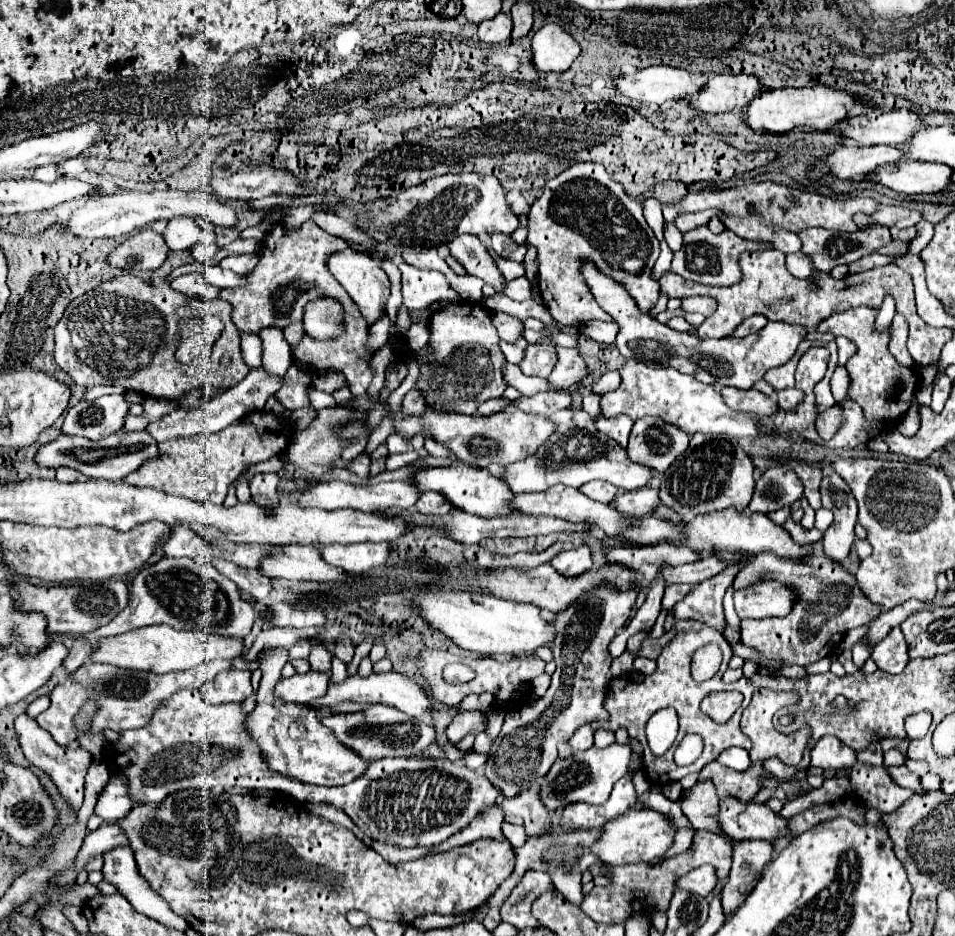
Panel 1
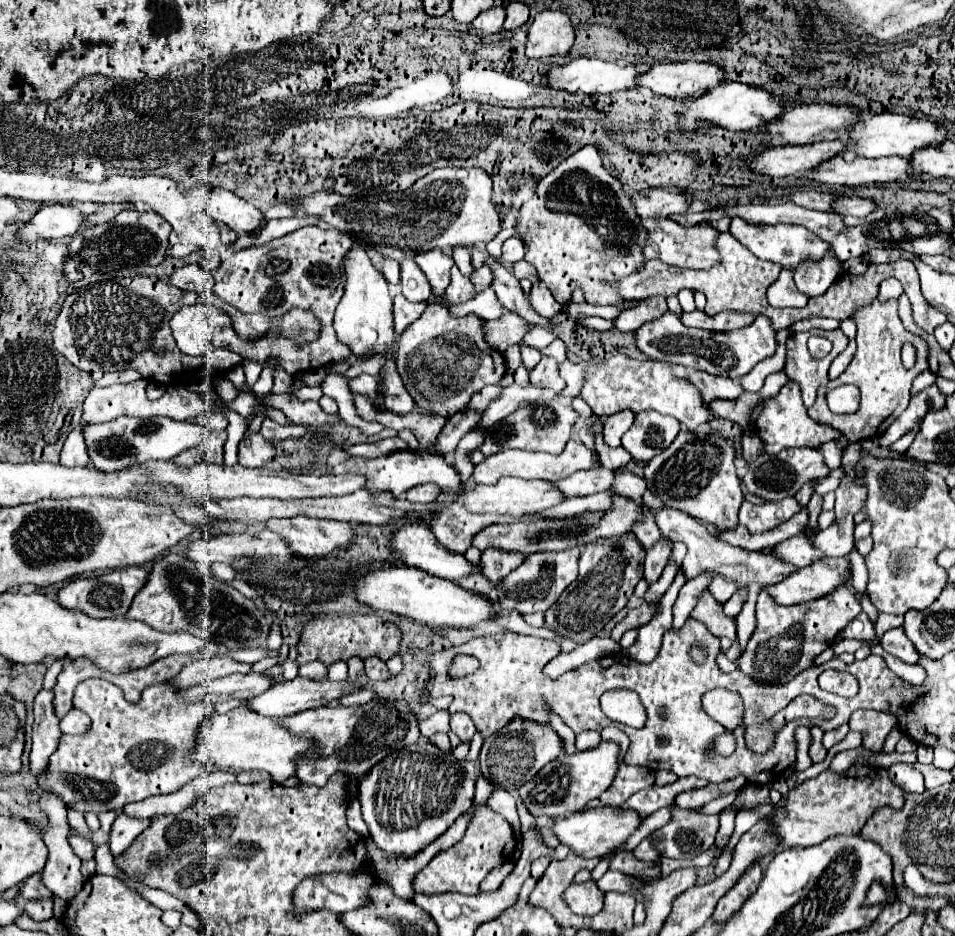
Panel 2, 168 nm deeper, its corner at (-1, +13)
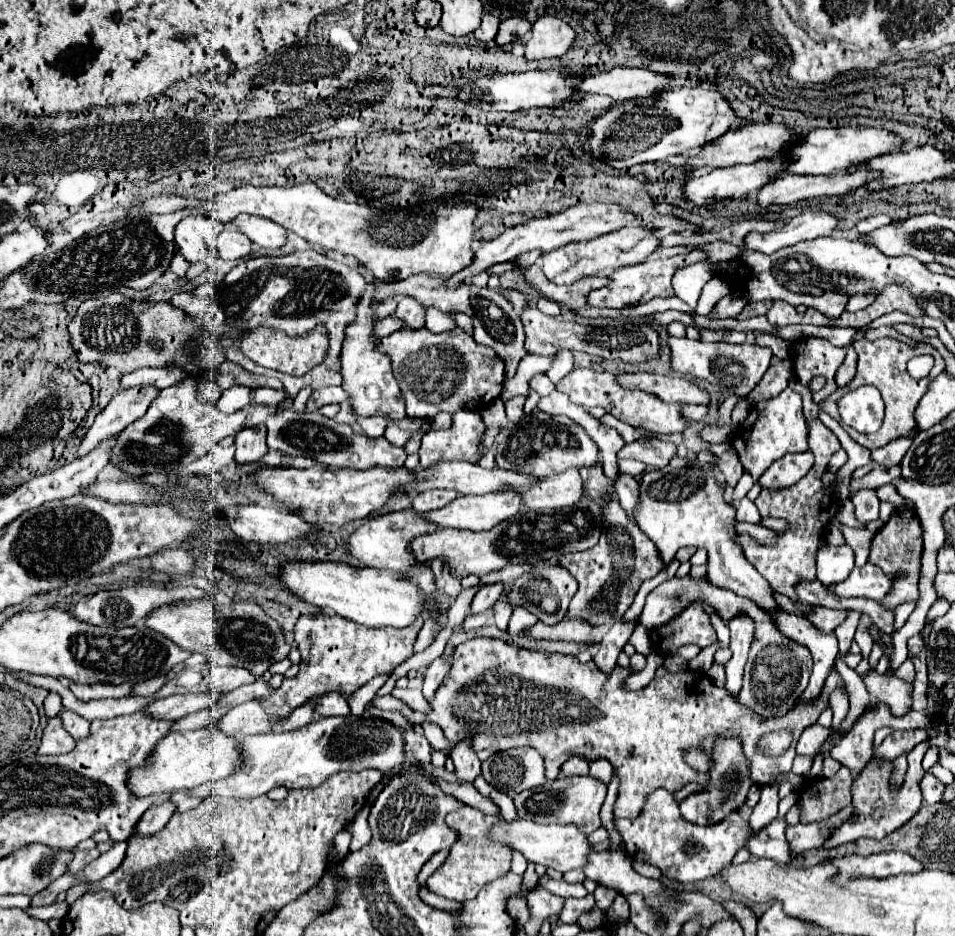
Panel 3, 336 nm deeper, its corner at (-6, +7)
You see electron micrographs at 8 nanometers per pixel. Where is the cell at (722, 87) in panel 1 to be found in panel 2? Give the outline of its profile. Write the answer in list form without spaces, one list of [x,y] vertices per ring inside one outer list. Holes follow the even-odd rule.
[[[679,62],[679,64],[653,64],[637,78],[637,88],[649,88],[657,96],[689,98],[723,82],[723,70],[705,62]]]

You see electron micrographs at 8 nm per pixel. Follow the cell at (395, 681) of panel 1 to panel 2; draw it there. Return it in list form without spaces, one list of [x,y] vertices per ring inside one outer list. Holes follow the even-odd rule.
[[[295,678],[291,682],[275,684],[273,688],[253,696],[247,702],[247,706],[249,710],[261,716],[285,718],[285,716],[293,716],[309,708],[325,706],[341,698],[347,692],[353,692],[353,686],[349,684],[349,680],[339,684],[339,682],[329,682],[329,680],[315,682],[315,680]]]

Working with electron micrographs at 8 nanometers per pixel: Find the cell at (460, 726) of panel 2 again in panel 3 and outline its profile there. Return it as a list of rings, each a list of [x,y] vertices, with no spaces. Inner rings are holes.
[[[464,738],[462,742],[454,744],[454,750],[450,754],[450,758],[454,760],[454,766],[456,766],[456,774],[464,782],[470,782],[470,784],[480,774],[480,764],[482,764],[472,746],[474,746],[474,740],[472,738]]]

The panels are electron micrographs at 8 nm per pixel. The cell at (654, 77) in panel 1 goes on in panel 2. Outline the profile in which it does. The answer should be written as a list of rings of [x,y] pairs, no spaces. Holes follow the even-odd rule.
[[[575,58],[563,66],[551,66],[545,72],[545,84],[553,90],[583,92],[583,94],[609,94],[633,88],[641,72],[633,64],[617,66],[597,58]]]

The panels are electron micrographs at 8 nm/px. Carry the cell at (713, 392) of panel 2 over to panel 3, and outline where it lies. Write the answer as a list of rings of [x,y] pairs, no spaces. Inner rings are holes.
[[[622,374],[620,376],[622,386],[640,388],[650,394],[658,394],[664,402],[684,402],[684,404],[710,404],[710,394],[702,390],[700,386],[684,380],[684,378],[670,378],[660,374]]]

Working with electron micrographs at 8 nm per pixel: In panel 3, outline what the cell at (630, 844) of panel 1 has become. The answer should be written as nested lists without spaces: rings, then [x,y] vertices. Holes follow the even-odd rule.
[[[516,820],[516,822],[502,822],[500,826],[494,826],[490,830],[490,836],[496,838],[498,842],[506,842],[512,850],[518,850],[526,856],[526,860],[534,864],[544,864],[548,868],[568,872],[574,868],[582,868],[588,862],[588,856],[592,852],[592,844],[588,836],[574,824],[536,824],[536,822],[526,822],[526,820]]]

